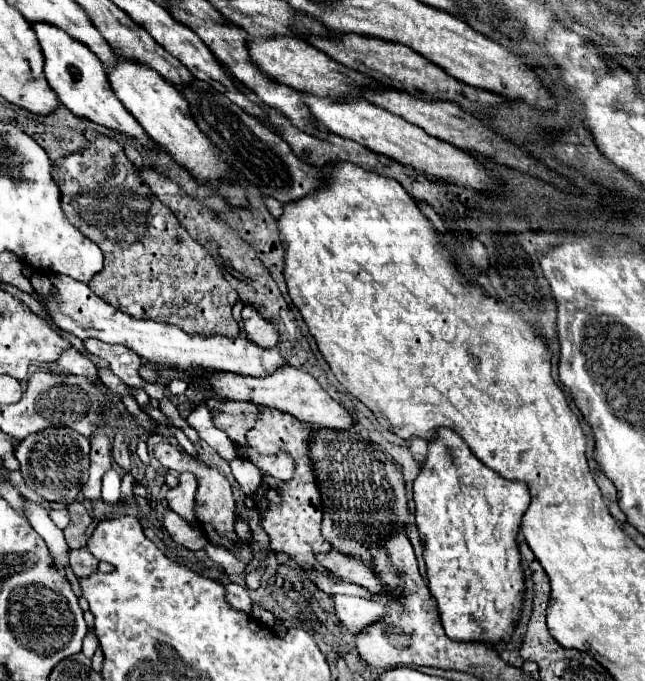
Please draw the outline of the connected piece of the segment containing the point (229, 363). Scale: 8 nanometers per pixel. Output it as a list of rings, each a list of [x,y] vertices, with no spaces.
[[[58,275],[58,295],[38,295],[34,293],[34,299],[46,309],[48,317],[54,321],[54,325],[60,325],[60,329],[74,333],[78,339],[100,339],[104,343],[116,343],[132,349],[142,359],[154,361],[160,367],[174,367],[182,373],[206,373],[206,371],[230,371],[250,377],[262,377],[268,373],[274,373],[280,365],[284,365],[284,359],[276,347],[272,349],[260,349],[258,345],[252,345],[244,337],[238,339],[226,339],[226,337],[190,337],[182,329],[174,325],[164,325],[156,321],[144,321],[134,319],[100,297],[96,297],[86,283],[74,281],[66,275]]]

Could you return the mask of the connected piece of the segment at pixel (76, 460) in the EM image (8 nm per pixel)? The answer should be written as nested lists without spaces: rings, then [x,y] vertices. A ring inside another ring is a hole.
[[[46,429],[22,439],[14,451],[26,485],[48,501],[74,501],[88,481],[90,441],[72,429]]]

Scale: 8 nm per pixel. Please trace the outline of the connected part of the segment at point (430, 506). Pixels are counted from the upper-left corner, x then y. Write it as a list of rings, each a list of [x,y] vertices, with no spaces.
[[[438,429],[436,439],[428,443],[428,457],[422,473],[414,481],[416,527],[424,545],[428,589],[438,603],[444,631],[454,641],[478,641],[486,645],[508,643],[522,615],[524,569],[518,551],[518,529],[522,515],[530,505],[528,487],[520,481],[508,481],[478,461],[468,445],[450,429]]]

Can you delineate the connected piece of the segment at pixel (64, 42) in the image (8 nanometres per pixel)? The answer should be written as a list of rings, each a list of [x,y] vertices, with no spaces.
[[[34,23],[32,27],[38,35],[38,41],[40,41],[44,59],[46,59],[46,67],[44,67],[46,79],[48,79],[50,87],[56,91],[62,105],[66,109],[70,109],[76,117],[88,119],[106,129],[114,129],[116,133],[122,133],[126,137],[134,137],[138,143],[142,143],[150,151],[156,151],[156,145],[152,143],[148,133],[142,129],[142,125],[132,117],[132,113],[128,113],[128,109],[112,93],[110,81],[106,77],[106,69],[100,63],[100,59],[96,55],[92,55],[92,51],[86,45],[72,39],[68,33],[64,33],[62,29],[58,29],[54,25]]]

